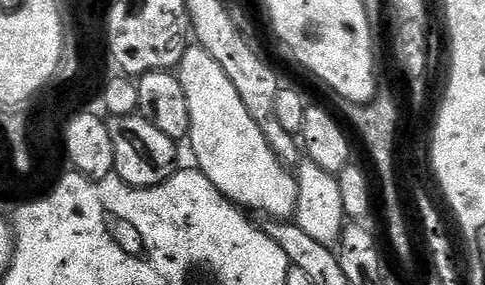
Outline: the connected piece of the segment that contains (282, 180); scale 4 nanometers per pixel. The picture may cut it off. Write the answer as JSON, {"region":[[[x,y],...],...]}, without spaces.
{"region":[[[198,45],[188,46],[187,52],[181,57],[177,74],[181,81],[181,89],[185,89],[185,101],[189,101],[189,125],[191,133],[189,144],[195,154],[194,166],[217,185],[217,189],[226,199],[246,209],[248,212],[260,211],[263,215],[271,215],[272,220],[287,221],[295,214],[297,205],[297,185],[294,174],[275,156],[271,149],[272,143],[265,141],[257,121],[249,117],[249,109],[245,109],[245,101],[233,89],[233,81],[225,77],[225,69],[209,57],[205,48]]]}

